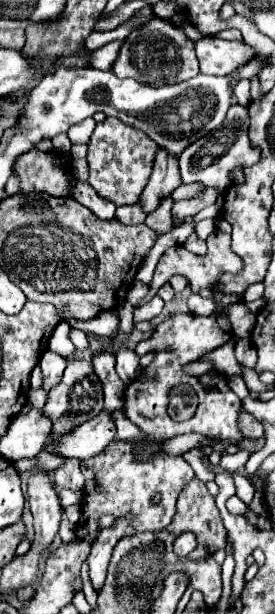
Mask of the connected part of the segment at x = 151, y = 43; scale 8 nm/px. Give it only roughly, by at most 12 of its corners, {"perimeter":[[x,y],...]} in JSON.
{"perimeter":[[164,19],[132,31],[118,77],[150,85],[200,73],[194,43]]}

